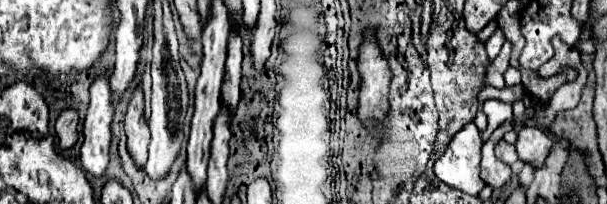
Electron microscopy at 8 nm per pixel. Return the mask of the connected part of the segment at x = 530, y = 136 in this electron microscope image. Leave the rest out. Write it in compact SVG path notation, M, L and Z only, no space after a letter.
M521 127L515 147L519 159L529 163L537 171L539 167L543 167L547 155L551 153L551 137L537 127Z

